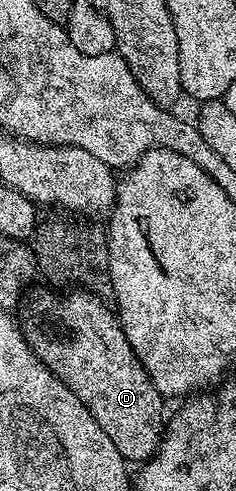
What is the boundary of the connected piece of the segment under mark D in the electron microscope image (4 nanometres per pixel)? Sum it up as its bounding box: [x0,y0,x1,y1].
[20,288,167,463]

